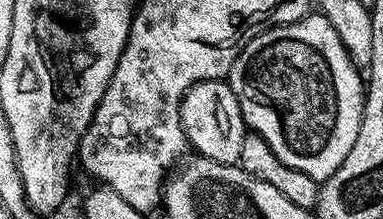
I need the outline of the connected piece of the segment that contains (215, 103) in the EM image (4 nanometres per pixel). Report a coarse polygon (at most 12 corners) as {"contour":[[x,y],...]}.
{"contour":[[202,79],[179,112],[202,158],[238,164],[249,134],[230,82]]}

